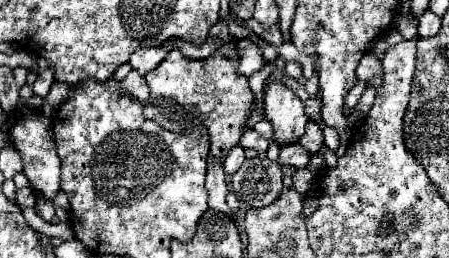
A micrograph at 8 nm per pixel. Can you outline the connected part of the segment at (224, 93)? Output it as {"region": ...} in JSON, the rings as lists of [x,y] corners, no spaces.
{"region":[[[229,39],[221,43],[221,47],[207,57],[201,59],[187,59],[179,49],[173,49],[167,53],[165,61],[149,71],[145,75],[151,99],[145,105],[145,117],[153,119],[161,127],[169,127],[169,131],[175,133],[187,133],[197,125],[203,125],[209,129],[211,137],[211,159],[209,159],[209,171],[205,187],[209,191],[209,207],[217,209],[225,215],[229,215],[233,221],[237,221],[235,211],[227,207],[227,183],[225,183],[225,171],[223,171],[223,159],[229,153],[231,147],[239,143],[241,127],[251,115],[255,95],[251,93],[247,85],[247,77],[237,73],[239,67],[239,51],[237,51],[237,39]]]}

